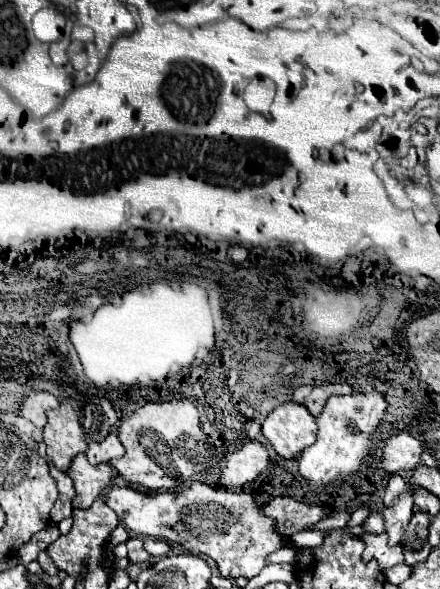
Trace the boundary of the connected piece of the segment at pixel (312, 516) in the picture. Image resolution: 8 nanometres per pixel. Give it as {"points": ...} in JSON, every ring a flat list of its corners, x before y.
{"points":[[274,497,262,507,262,511,270,519,274,519,276,531,286,537,302,531,308,525,314,525,318,519,324,517,318,505,306,505,292,497]]}

